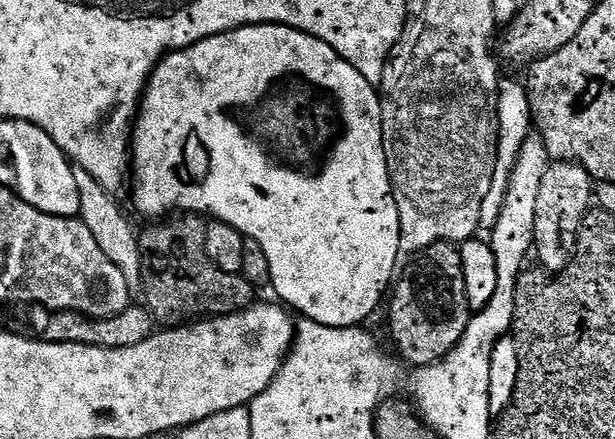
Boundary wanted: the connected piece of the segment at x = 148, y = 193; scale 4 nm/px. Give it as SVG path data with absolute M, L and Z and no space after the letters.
M242 26L166 54L147 82L133 123L133 186L134 182L135 206L145 217L151 218L147 220L163 220L176 212L190 212L210 216L237 228L244 238L257 240L257 244L265 248L265 256L269 256L271 286L279 293L278 301L292 311L300 310L298 313L302 317L317 324L333 328L362 327L363 321L382 302L384 305L392 289L401 262L399 217L385 164L380 91L369 84L349 60L329 48L329 44L305 32L288 26Z

